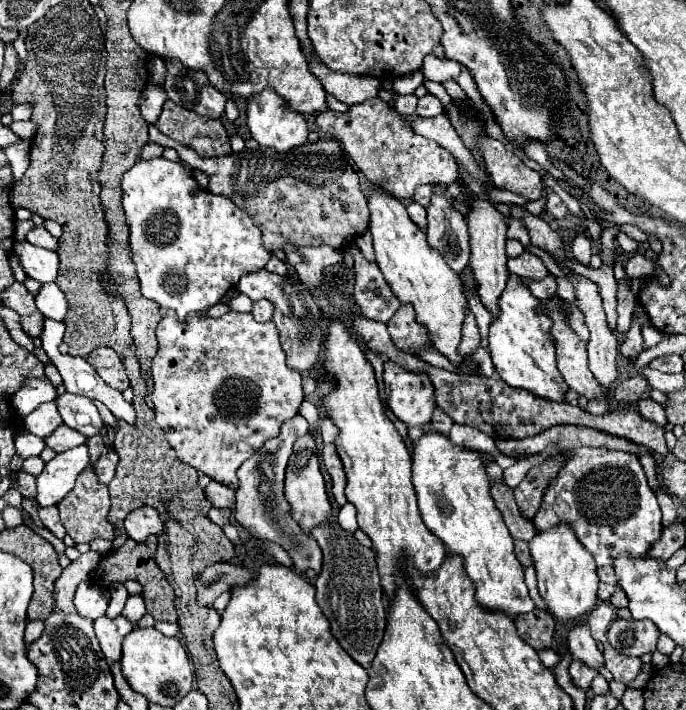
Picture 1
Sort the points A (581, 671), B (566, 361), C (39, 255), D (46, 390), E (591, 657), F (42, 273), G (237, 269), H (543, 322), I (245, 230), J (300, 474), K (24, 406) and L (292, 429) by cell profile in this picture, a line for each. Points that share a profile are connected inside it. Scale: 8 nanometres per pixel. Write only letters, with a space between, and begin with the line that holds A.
A
B
C F
D K
E
G I
H
J
L

